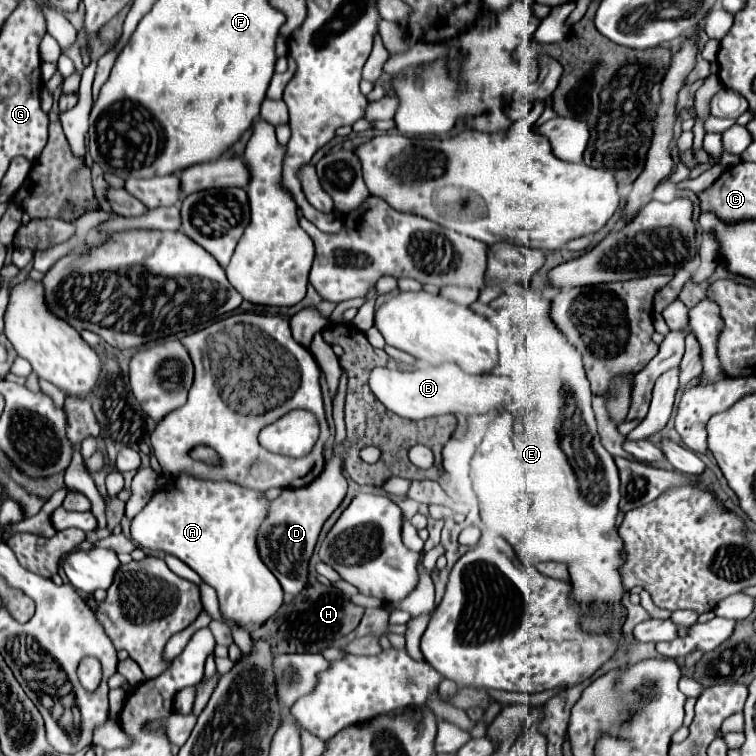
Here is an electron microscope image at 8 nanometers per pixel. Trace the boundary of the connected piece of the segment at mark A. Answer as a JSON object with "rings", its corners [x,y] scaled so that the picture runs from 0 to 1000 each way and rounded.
{"rings":[[[237,626],[229,634],[229,647],[210,647],[200,663],[187,673],[187,679],[173,689],[173,710],[187,726],[205,731],[224,731],[250,747],[263,763],[287,782],[292,811],[321,829],[340,829],[351,824],[374,798],[374,779],[366,763],[353,753],[343,734],[340,705],[356,681],[358,660],[348,649],[321,644],[316,639],[292,634],[263,634],[253,626]]]}

